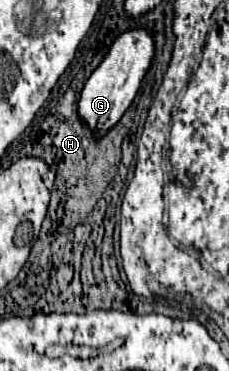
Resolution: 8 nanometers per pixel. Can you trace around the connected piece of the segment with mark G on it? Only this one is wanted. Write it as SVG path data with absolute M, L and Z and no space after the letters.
M130 28L114 38L106 56L86 80L78 104L80 118L88 124L90 130L94 130L96 136L106 134L128 110L128 106L132 104L134 96L140 90L146 72L152 66L152 58L154 58L154 36L146 28Z

